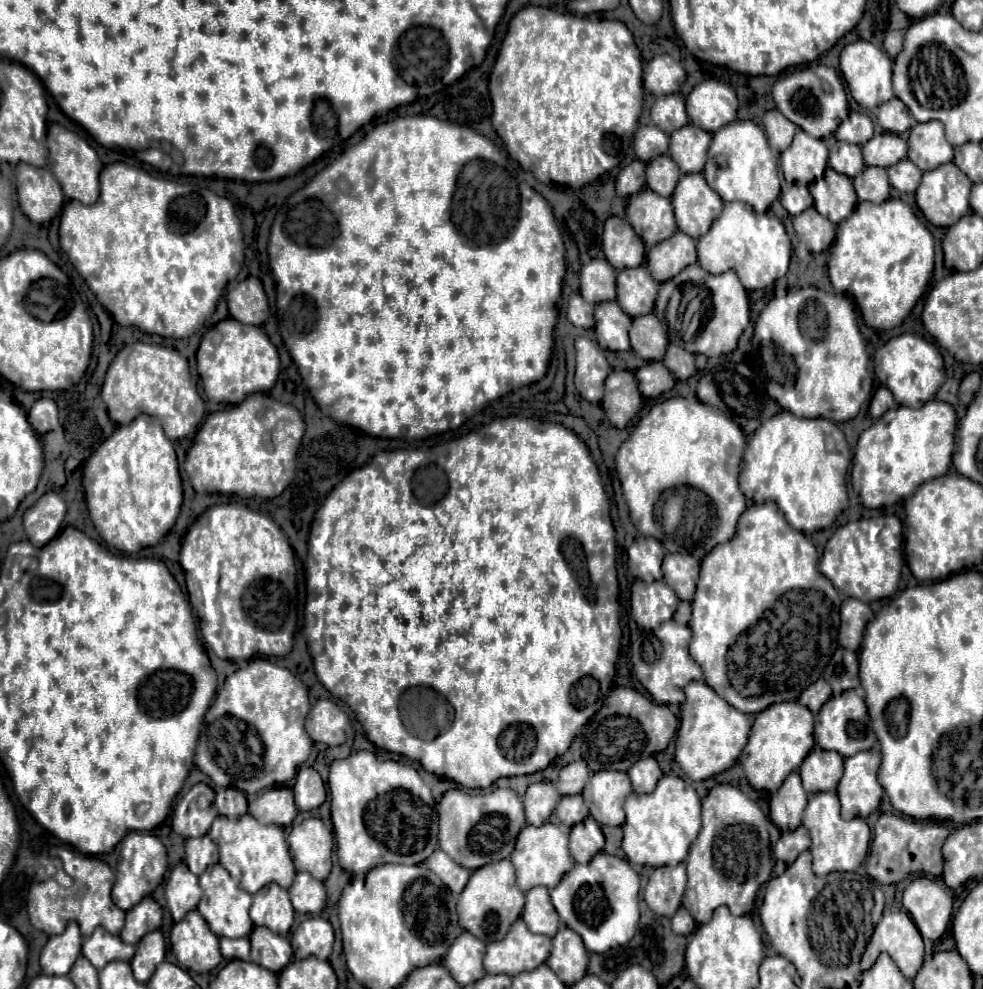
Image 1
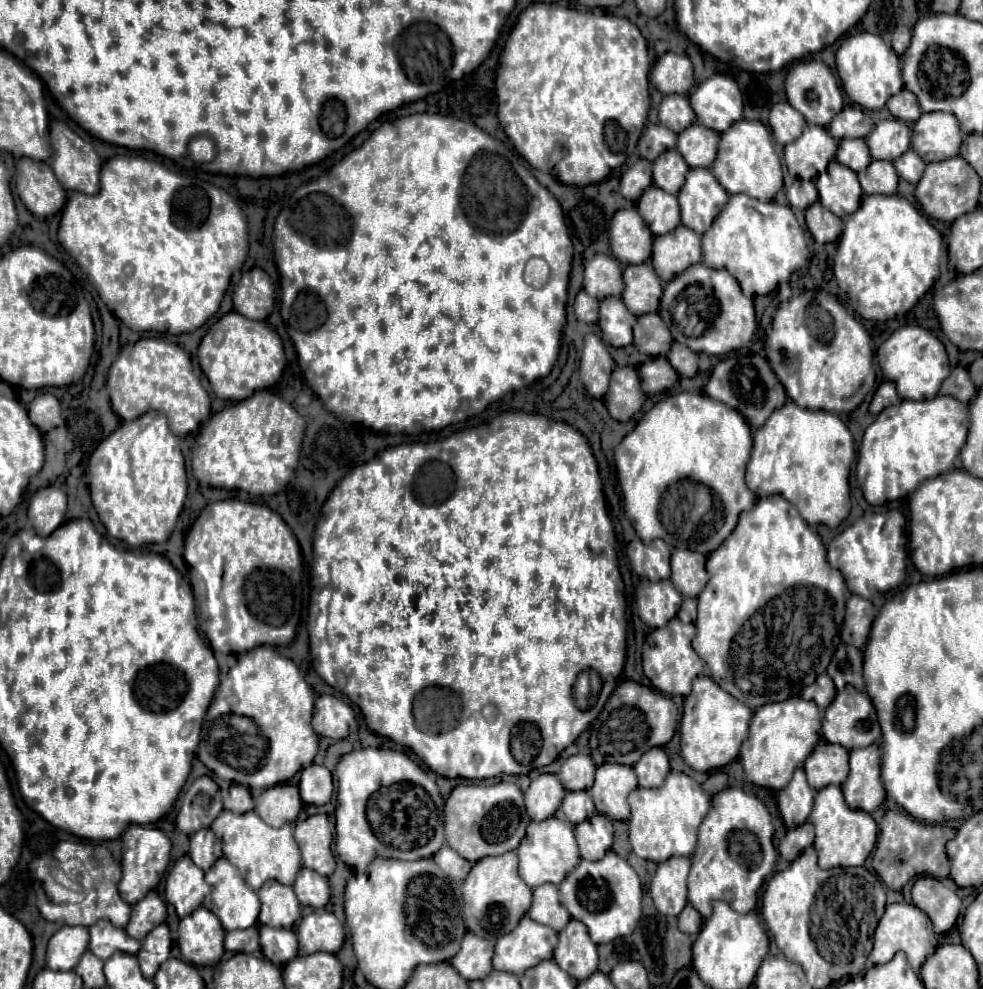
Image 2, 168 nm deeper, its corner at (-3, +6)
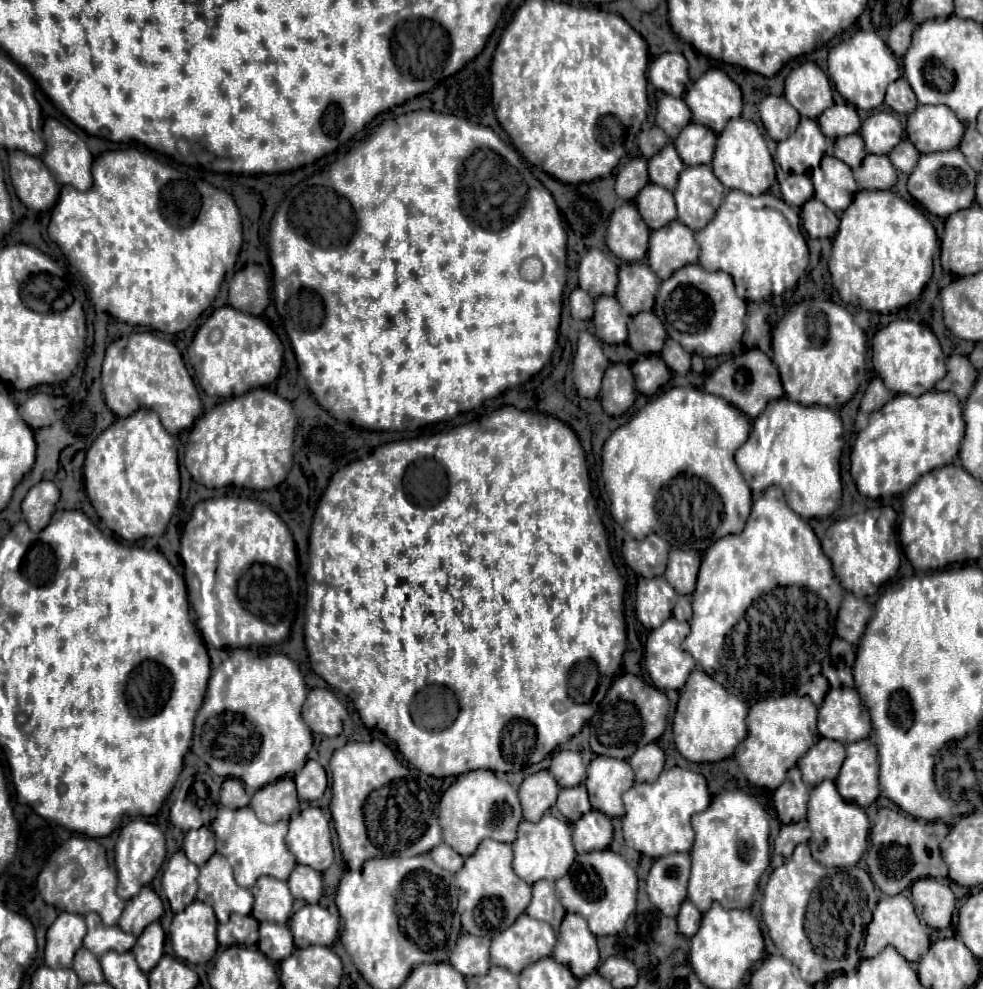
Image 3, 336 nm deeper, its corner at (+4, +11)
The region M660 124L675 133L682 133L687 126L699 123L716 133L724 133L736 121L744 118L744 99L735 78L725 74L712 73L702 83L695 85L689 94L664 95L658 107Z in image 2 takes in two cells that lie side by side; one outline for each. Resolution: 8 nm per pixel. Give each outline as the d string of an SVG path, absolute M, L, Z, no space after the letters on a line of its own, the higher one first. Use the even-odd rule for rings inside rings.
M712 73L688 94L696 123L724 133L744 118L744 99L735 78Z
M688 94L664 95L657 110L660 124L675 133L682 133L687 126L696 123L696 115L691 108Z

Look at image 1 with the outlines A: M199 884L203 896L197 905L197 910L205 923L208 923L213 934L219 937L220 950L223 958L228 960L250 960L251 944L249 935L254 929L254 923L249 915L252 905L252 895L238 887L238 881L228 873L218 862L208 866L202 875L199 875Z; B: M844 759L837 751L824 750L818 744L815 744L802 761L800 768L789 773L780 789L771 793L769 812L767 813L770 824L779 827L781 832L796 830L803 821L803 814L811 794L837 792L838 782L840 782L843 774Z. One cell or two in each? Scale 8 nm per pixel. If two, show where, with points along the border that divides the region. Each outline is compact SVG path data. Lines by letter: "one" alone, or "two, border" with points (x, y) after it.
A: two, border (248, 937), (233, 937), (219, 938)
B: two, border (797, 770), (801, 785), (809, 795)

